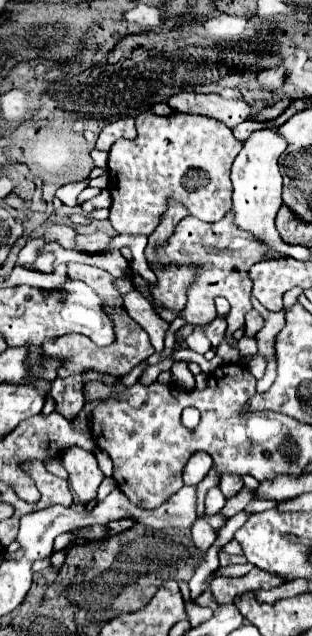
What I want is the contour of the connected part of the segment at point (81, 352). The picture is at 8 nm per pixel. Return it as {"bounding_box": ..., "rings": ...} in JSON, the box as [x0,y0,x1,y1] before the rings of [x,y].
{"bounding_box":[41,262,155,378],"rings":[[[69,262],[67,264],[67,276],[71,280],[81,280],[87,286],[93,286],[93,290],[97,292],[97,296],[101,298],[101,310],[103,314],[109,316],[109,320],[113,322],[113,332],[115,332],[115,342],[109,346],[97,346],[91,338],[85,338],[83,334],[63,334],[61,338],[53,338],[53,342],[45,342],[45,346],[41,346],[43,354],[61,362],[61,366],[57,368],[57,376],[59,378],[69,378],[69,376],[81,376],[89,370],[101,372],[101,374],[109,374],[109,376],[125,376],[129,374],[139,362],[147,360],[155,350],[149,342],[147,332],[127,314],[125,306],[123,306],[123,294],[117,290],[115,286],[115,278],[99,268],[99,266],[89,266],[89,264],[79,264],[79,262]]]}

